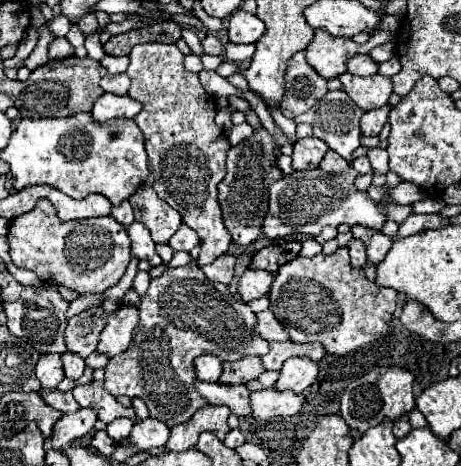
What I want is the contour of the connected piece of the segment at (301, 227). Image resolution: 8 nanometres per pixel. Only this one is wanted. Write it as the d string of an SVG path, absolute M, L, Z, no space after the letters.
M353 168L345 172L345 176L329 176L321 170L301 170L291 176L283 176L273 182L269 210L263 218L261 232L265 238L285 238L293 232L317 236L323 226L339 226L339 224L363 224L373 230L381 230L385 222L385 214L377 208L377 204L367 196L367 192L359 192L353 186L357 172Z

